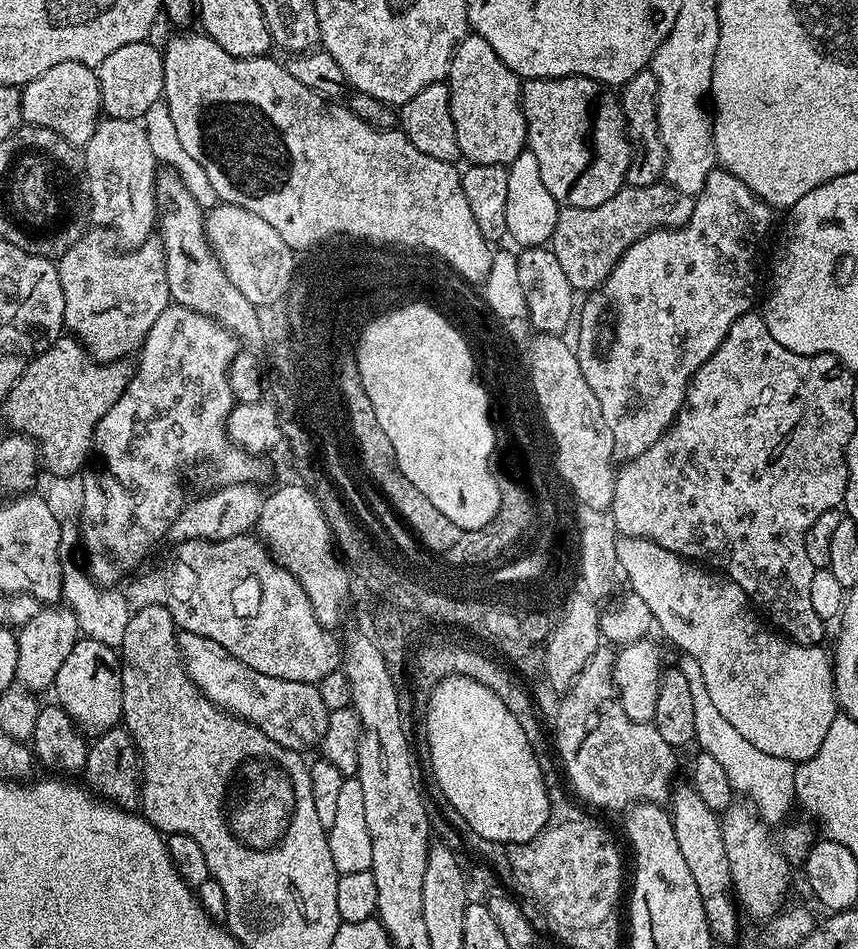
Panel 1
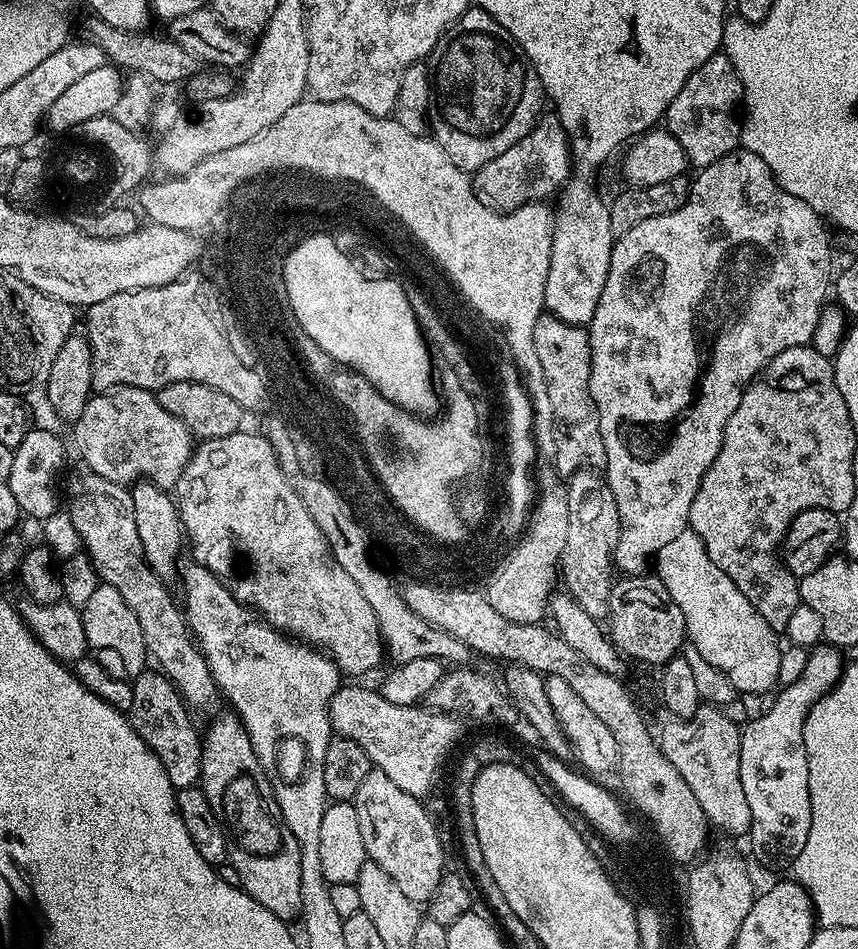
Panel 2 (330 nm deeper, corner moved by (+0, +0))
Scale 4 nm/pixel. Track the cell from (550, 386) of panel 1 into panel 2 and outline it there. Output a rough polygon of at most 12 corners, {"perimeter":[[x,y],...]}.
{"perimeter":[[591,468],[567,477],[558,576],[603,621],[620,541],[618,502]]}

